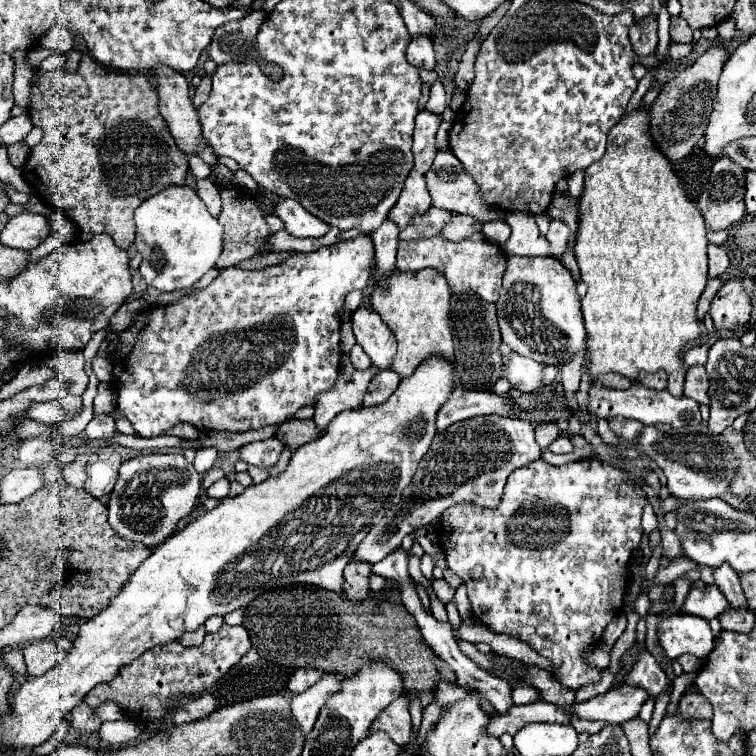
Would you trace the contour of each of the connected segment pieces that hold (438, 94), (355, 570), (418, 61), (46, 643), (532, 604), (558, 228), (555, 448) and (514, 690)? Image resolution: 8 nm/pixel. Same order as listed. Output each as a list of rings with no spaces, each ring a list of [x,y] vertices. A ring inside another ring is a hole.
[[[437,80],[433,86],[431,86],[431,96],[429,96],[429,102],[425,106],[429,112],[441,116],[443,110],[447,108],[447,102],[445,102],[445,90],[443,90],[443,84]]]
[[[351,562],[345,568],[345,584],[343,584],[343,598],[351,602],[363,602],[369,594],[369,576],[371,566],[367,562]]]
[[[413,38],[407,48],[407,60],[411,66],[419,70],[433,70],[435,68],[433,42],[427,38]]]
[[[37,640],[33,644],[25,644],[21,652],[29,676],[41,676],[51,666],[55,666],[63,656],[63,652],[51,640]]]
[[[539,458],[539,460],[531,462],[527,468],[519,468],[515,472],[511,472],[511,476],[507,478],[505,494],[503,494],[497,510],[485,510],[485,508],[477,508],[471,504],[457,504],[457,506],[447,508],[441,516],[441,526],[443,526],[443,542],[441,544],[443,544],[445,556],[447,556],[447,566],[465,580],[467,596],[473,606],[471,612],[473,612],[475,622],[487,626],[489,630],[493,630],[497,634],[509,634],[509,636],[515,636],[515,638],[527,642],[539,656],[543,656],[551,662],[551,666],[553,666],[551,676],[569,690],[579,690],[581,686],[597,684],[601,680],[601,670],[587,662],[585,652],[591,650],[595,644],[599,644],[599,638],[603,636],[605,626],[613,620],[613,616],[619,614],[619,610],[623,606],[625,586],[627,586],[627,566],[629,566],[631,556],[639,548],[639,542],[643,536],[641,514],[643,514],[643,506],[645,506],[645,494],[643,494],[643,488],[639,484],[635,484],[633,480],[629,480],[627,476],[629,476],[627,470],[603,464],[597,458],[577,460],[577,462],[569,462],[569,464],[561,464],[561,466],[547,464]],[[477,566],[483,570],[481,570],[481,576],[475,578],[473,570]]]
[[[551,220],[549,232],[547,232],[547,240],[551,244],[549,256],[561,258],[565,254],[565,250],[567,250],[567,240],[569,240],[569,228],[567,228],[567,224],[563,224],[559,220]]]
[[[559,436],[559,438],[549,446],[549,450],[551,450],[553,454],[569,454],[569,452],[573,452],[573,444],[571,444],[571,440],[569,440],[567,436]]]
[[[515,684],[511,686],[511,700],[513,704],[531,704],[531,702],[539,702],[539,694],[537,690],[533,690],[533,686],[529,684]]]

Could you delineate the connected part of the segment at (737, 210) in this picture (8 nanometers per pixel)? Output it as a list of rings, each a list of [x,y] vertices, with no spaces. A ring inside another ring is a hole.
[[[721,156],[711,168],[711,178],[697,200],[705,224],[713,230],[729,228],[745,216],[745,168]]]

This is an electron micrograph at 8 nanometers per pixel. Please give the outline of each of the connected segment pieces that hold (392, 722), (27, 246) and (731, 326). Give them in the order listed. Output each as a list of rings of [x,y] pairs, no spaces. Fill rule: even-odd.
[[[403,694],[391,706],[387,706],[375,724],[373,732],[385,732],[399,746],[407,746],[411,740],[411,716],[409,716],[409,698]]]
[[[23,212],[19,216],[13,216],[1,232],[1,244],[9,248],[21,248],[21,250],[33,250],[37,248],[47,236],[51,234],[49,218],[43,214]]]
[[[731,278],[723,284],[723,288],[717,292],[711,310],[709,310],[713,324],[717,330],[737,330],[739,326],[747,326],[751,320],[751,298],[747,296],[747,290],[739,278]]]

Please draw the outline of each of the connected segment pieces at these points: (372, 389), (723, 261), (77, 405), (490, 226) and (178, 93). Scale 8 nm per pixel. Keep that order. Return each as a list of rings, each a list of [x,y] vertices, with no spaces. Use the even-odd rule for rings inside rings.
[[[393,370],[377,372],[369,384],[365,398],[363,398],[363,406],[377,406],[377,404],[385,402],[397,390],[399,382],[401,382],[401,378]]]
[[[709,244],[709,276],[717,278],[729,268],[729,256],[721,246]]]
[[[67,394],[67,396],[61,400],[61,404],[63,404],[63,408],[65,408],[65,412],[67,412],[69,416],[81,412],[81,396],[71,396],[71,394]]]
[[[495,220],[495,222],[483,224],[481,234],[483,234],[487,240],[491,240],[491,244],[503,246],[503,244],[507,242],[507,236],[511,234],[511,228],[507,228],[507,222],[503,222],[503,220]]]
[[[163,66],[163,68],[155,70],[155,88],[157,88],[159,100],[161,100],[161,102],[159,102],[161,116],[165,118],[167,126],[169,126],[169,132],[171,132],[171,136],[175,138],[179,150],[185,152],[185,154],[197,154],[197,156],[199,156],[205,164],[209,164],[209,168],[213,170],[215,164],[217,164],[217,156],[215,156],[215,152],[211,150],[209,142],[203,140],[203,136],[201,136],[201,122],[199,122],[197,108],[193,106],[193,102],[191,102],[191,98],[189,98],[189,84],[187,84],[187,80],[185,80],[179,72],[175,72],[173,68]]]

